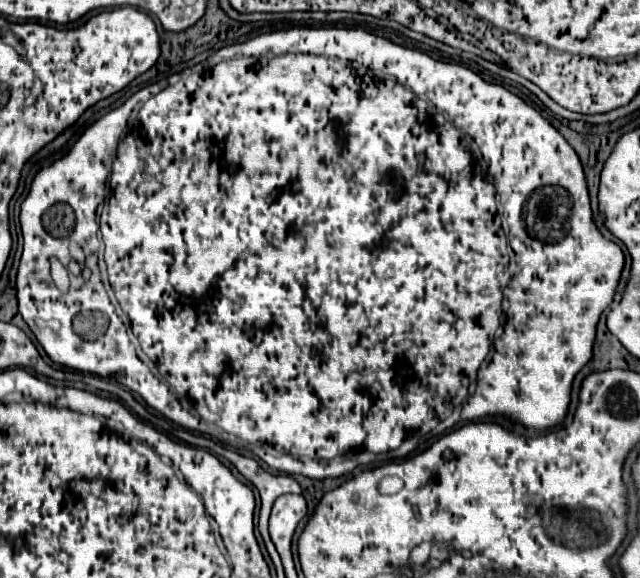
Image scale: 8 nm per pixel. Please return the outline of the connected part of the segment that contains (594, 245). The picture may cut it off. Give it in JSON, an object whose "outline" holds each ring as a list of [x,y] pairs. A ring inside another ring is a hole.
{"outline":[[[293,26],[290,30],[262,34],[248,42],[218,50],[208,60],[178,74],[178,78],[168,78],[136,92],[120,108],[94,122],[64,158],[38,172],[22,204],[20,226],[24,236],[24,252],[16,278],[20,314],[52,362],[102,378],[114,378],[138,392],[150,408],[172,422],[212,436],[226,446],[234,448],[236,444],[238,450],[256,454],[278,472],[302,474],[314,480],[338,478],[352,472],[356,466],[376,462],[376,454],[398,452],[390,446],[400,448],[408,438],[426,438],[428,432],[448,418],[466,398],[464,420],[504,414],[534,430],[560,424],[570,404],[572,380],[592,358],[598,318],[612,302],[624,266],[620,246],[606,240],[592,220],[590,196],[578,154],[534,108],[506,88],[484,82],[464,66],[436,62],[428,54],[398,46],[361,28],[336,26]],[[152,88],[162,90],[152,96]],[[470,142],[478,146],[482,160],[486,160],[494,185],[488,183],[476,160],[478,156],[470,154]],[[106,182],[110,190],[104,196]],[[498,190],[502,214],[508,220],[508,232],[502,228],[502,216],[496,206]],[[100,202],[104,202],[104,206],[98,224],[96,210]],[[98,230],[102,230],[104,236],[108,276],[122,316],[116,314],[108,294],[102,294],[104,284],[98,282]],[[510,234],[516,256],[514,270],[510,270],[508,254]],[[72,242],[80,244],[88,256],[88,278],[84,278],[84,274],[70,274],[70,288],[62,292],[50,276],[50,258],[58,258],[68,266],[72,260],[68,246]],[[502,302],[506,302],[504,332],[500,338],[494,338],[502,320]],[[130,332],[138,340],[140,352],[132,344]]]}

